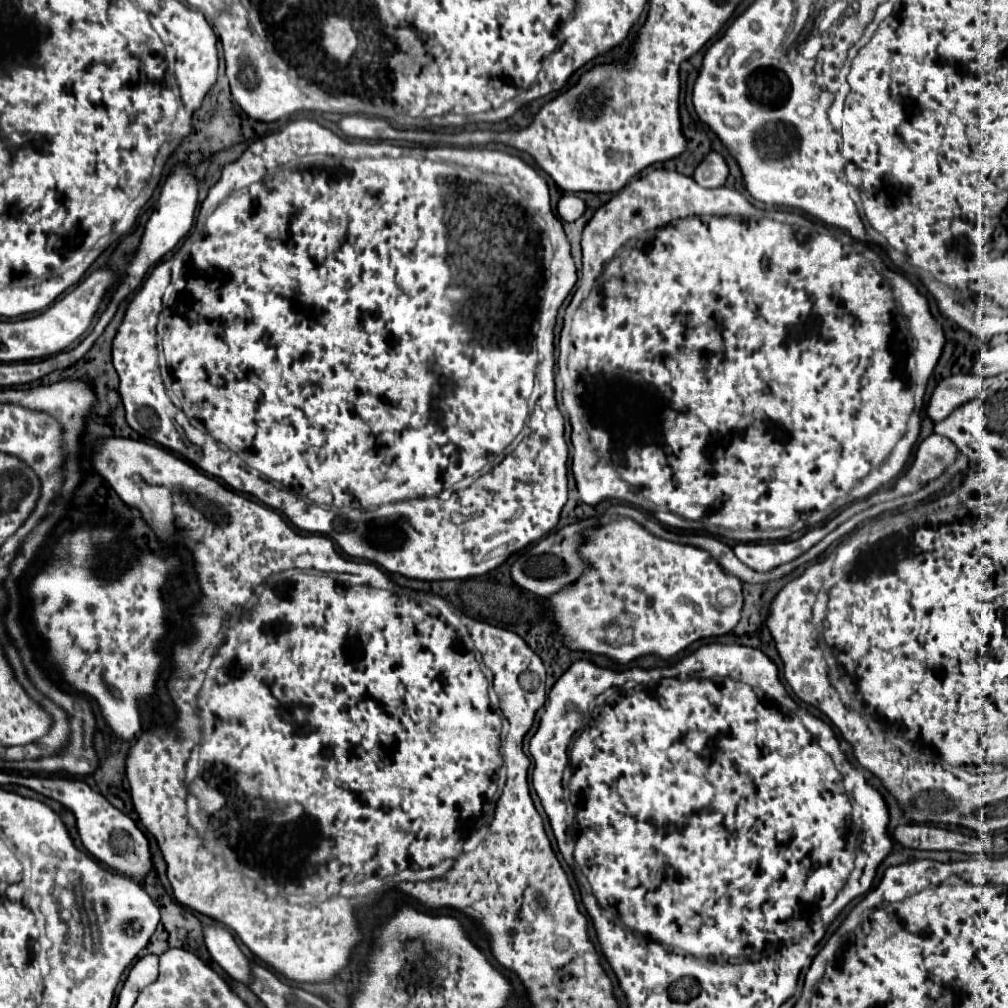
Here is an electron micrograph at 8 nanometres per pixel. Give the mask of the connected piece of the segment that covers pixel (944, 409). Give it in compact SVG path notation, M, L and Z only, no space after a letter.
M961 373L961 375L953 375L949 379L943 379L931 395L927 415L933 421L941 421L959 405L979 397L981 389L983 389L983 383L975 373L967 373L967 375Z

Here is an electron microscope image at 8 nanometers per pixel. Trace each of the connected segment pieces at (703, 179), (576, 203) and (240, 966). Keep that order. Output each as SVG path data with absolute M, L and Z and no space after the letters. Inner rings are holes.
M709 153L695 169L693 179L703 187L723 187L729 177L729 165L721 153Z
M563 195L559 205L557 205L557 211L559 211L563 221L579 219L585 213L585 209L587 209L585 201L581 197L577 197L577 195Z
M211 925L211 927L205 927L203 931L205 931L205 945L207 945L211 957L235 981L249 985L251 983L251 961L243 955L243 951L235 943L233 935L227 929L223 929L221 925Z

